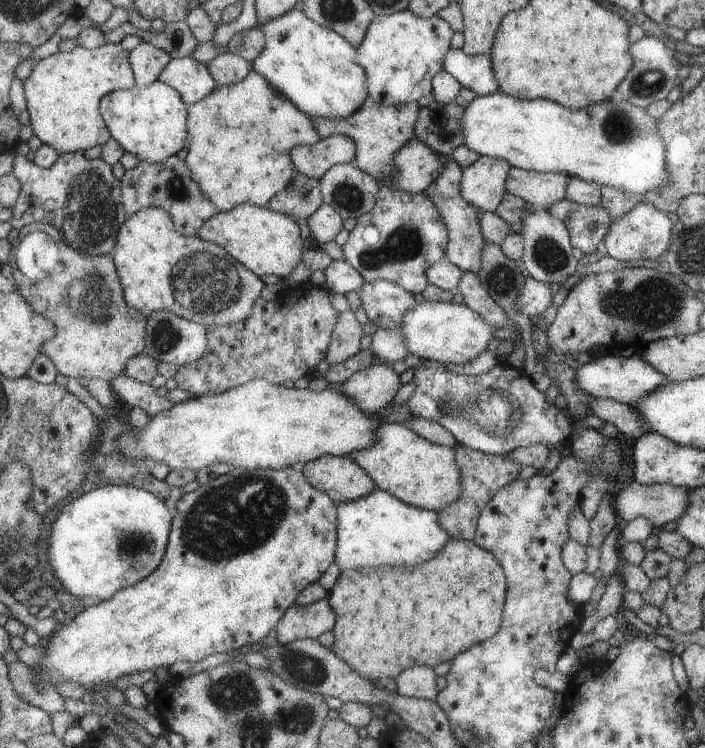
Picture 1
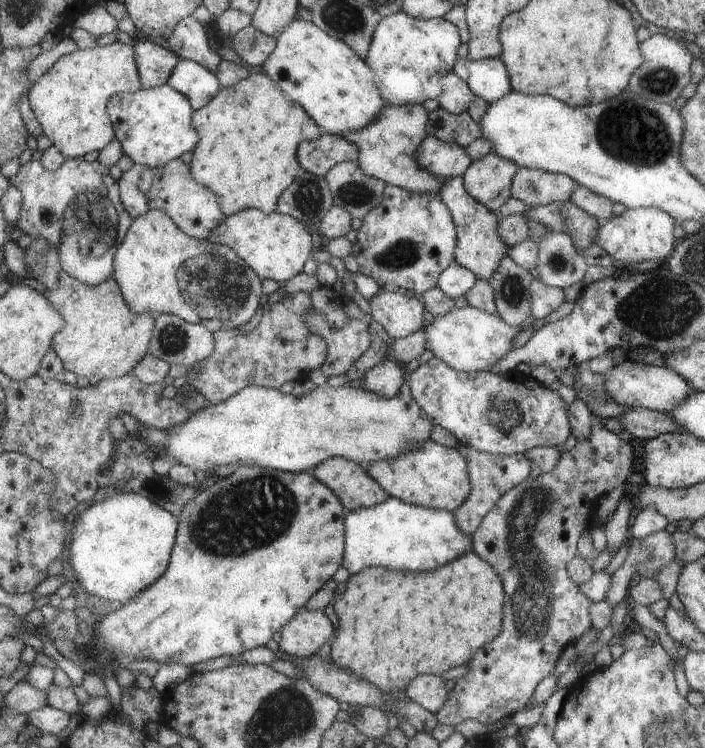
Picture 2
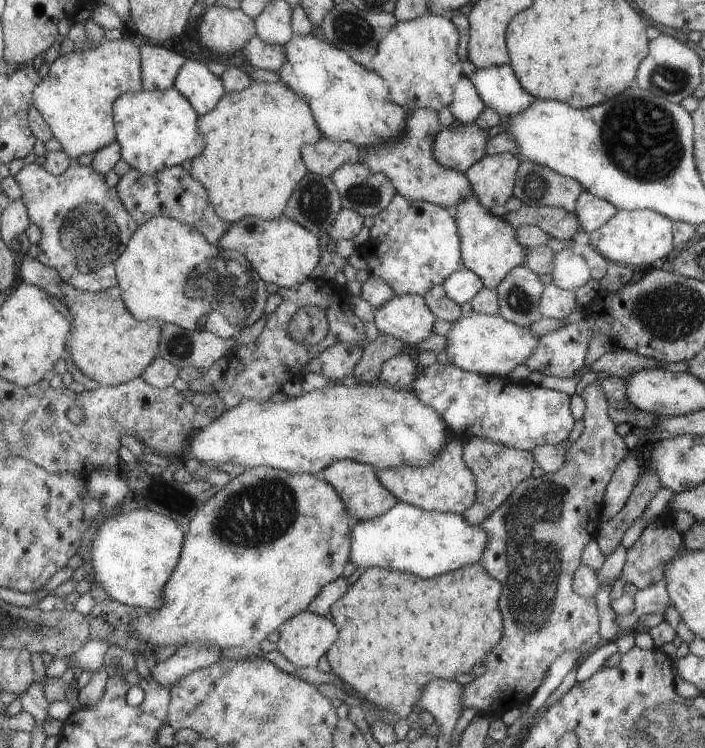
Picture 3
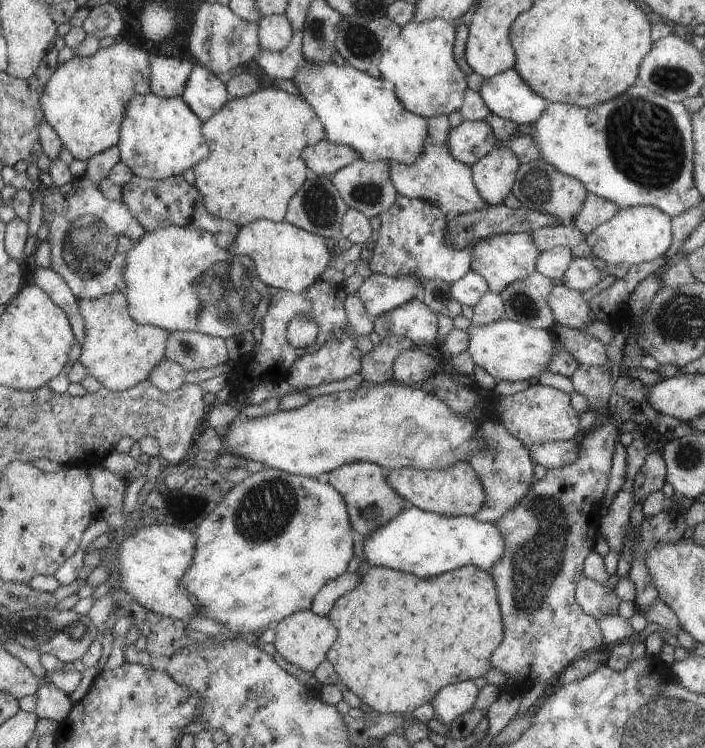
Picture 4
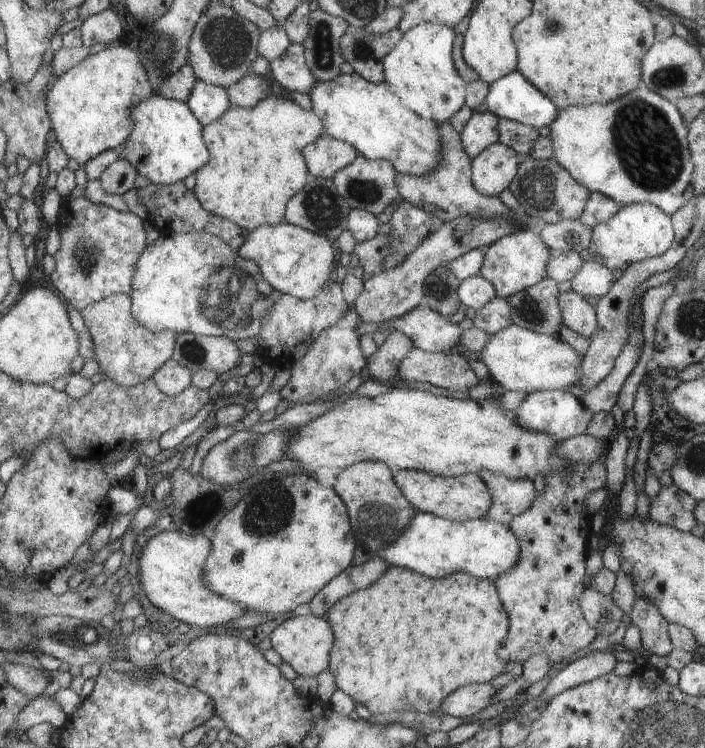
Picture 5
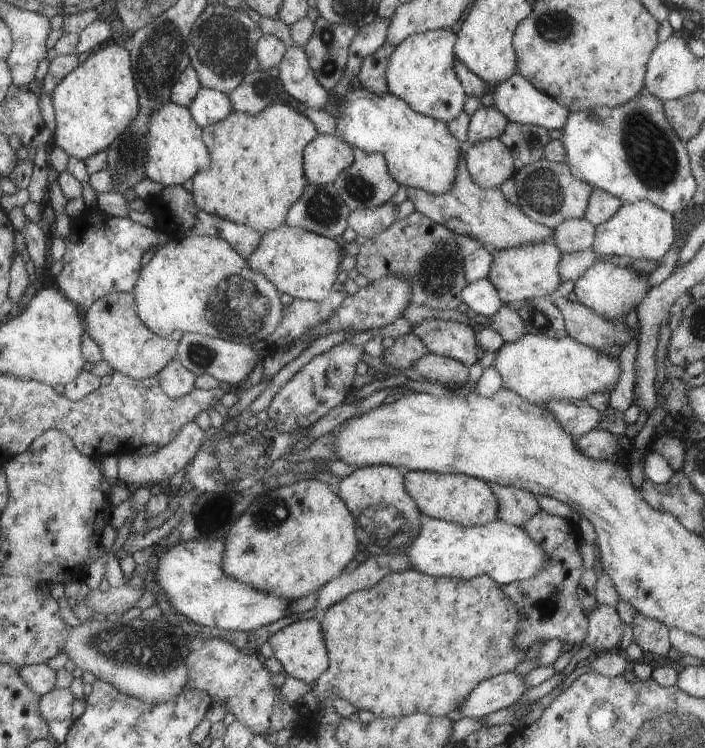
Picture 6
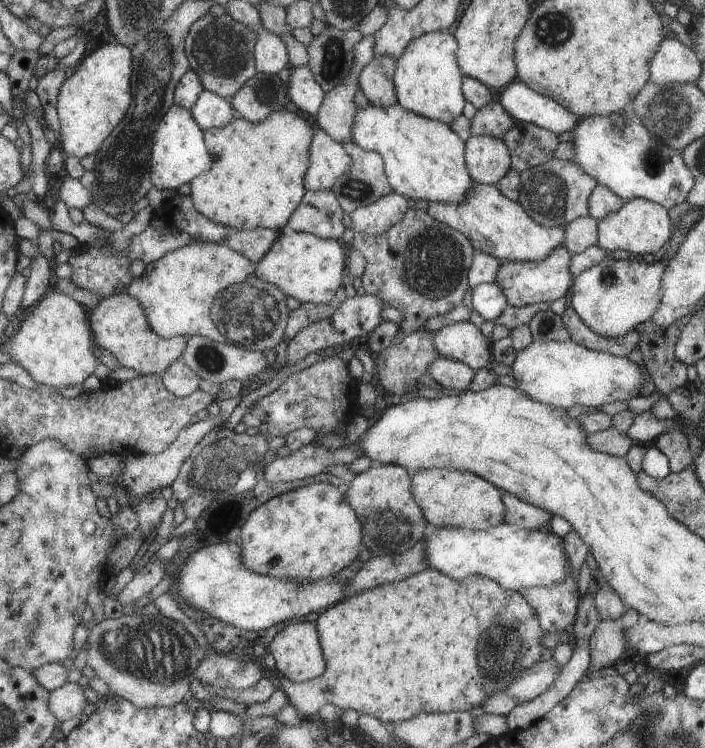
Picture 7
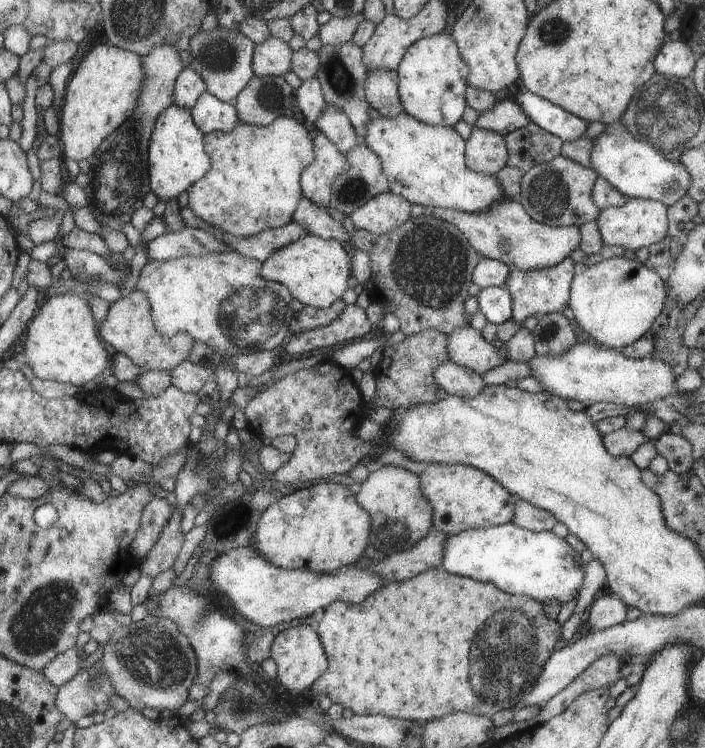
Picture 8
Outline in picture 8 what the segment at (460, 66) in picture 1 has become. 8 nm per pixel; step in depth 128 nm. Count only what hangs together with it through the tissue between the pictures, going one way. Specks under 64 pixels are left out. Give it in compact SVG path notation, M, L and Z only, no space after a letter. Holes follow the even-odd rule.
M520 85L514 86L509 98L523 108L531 123L557 136L562 142L578 141L586 132L587 121L568 113L560 106L555 106L552 102L547 102L547 99L539 98L539 95L531 94L531 91Z

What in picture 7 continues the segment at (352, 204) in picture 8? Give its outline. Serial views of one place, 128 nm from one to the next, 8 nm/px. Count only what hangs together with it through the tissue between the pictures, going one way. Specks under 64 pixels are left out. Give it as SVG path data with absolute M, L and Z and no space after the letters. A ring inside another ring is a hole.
M353 141L342 142L343 150L353 159L351 168L334 182L335 200L347 215L358 207L373 204L378 198L393 192L386 177L382 155L366 151Z

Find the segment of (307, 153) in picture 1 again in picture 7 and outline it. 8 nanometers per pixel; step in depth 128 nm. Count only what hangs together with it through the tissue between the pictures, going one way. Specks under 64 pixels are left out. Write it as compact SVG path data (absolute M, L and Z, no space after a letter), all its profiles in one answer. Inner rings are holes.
M321 128L310 142L310 168L303 174L303 186L311 192L332 190L334 182L351 168L353 159L340 142Z

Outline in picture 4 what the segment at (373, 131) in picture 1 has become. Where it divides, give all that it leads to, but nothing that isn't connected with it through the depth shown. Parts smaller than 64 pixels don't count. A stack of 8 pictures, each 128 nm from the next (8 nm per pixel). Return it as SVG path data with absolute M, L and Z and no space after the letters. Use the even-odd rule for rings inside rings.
M443 115L426 118L428 133L424 141L424 149L417 161L409 166L398 162L388 162L390 166L390 181L398 194L410 199L427 201L439 207L443 214L463 214L481 210L486 205L482 195L474 185L473 172L466 163L461 163L450 154L447 147L447 137L451 127L447 117Z

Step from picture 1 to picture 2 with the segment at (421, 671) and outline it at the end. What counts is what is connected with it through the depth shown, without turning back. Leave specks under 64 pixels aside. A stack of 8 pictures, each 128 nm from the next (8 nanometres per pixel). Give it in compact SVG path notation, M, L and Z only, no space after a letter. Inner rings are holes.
M421 674L421 676L411 678L404 696L411 702L419 704L421 708L436 713L441 708L441 704L447 700L447 693L440 676Z

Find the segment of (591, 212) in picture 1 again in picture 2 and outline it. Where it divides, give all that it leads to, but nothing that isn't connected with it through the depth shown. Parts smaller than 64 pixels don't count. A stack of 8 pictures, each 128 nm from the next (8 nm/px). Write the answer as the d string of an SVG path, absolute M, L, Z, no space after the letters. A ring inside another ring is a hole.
M570 200L529 207L523 217L541 224L546 230L568 234L579 250L591 246L600 224L598 219L575 206Z

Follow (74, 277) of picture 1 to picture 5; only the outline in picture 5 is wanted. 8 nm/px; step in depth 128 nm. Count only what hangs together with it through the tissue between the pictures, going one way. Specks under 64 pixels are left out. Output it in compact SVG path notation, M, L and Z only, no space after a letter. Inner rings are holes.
M115 293L79 311L91 336L98 372L111 382L117 382L119 386L133 386L151 377L155 370L173 356L174 340L177 336L171 330L158 333L147 330L134 318L130 306L130 295Z

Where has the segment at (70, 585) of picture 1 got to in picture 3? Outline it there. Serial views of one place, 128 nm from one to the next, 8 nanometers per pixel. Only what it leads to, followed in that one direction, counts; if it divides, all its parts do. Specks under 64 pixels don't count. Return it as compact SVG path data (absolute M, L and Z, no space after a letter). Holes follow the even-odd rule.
M135 507L125 514L108 517L101 522L95 537L91 540L89 558L91 558L94 579L110 599L129 607L137 607L142 613L158 609L159 606L163 606L162 592L175 566L178 565L182 544L183 534L177 523L146 508Z

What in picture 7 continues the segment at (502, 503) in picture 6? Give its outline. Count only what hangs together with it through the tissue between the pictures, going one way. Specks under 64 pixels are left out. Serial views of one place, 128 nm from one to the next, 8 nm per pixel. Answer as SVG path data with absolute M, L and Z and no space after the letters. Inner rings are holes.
M503 493L503 502L506 506L504 522L518 526L525 530L540 530L547 528L543 526L549 520L549 512L542 508L531 506L531 503L523 502L515 498L514 494Z

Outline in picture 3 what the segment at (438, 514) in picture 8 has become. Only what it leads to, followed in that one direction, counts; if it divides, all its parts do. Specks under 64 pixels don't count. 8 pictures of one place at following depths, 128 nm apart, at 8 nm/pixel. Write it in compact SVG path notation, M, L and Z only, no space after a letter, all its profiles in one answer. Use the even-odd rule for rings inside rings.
M453 437L442 448L439 456L427 466L394 466L377 473L382 485L399 501L424 511L459 513L474 504L477 484L473 472L462 459L462 440Z

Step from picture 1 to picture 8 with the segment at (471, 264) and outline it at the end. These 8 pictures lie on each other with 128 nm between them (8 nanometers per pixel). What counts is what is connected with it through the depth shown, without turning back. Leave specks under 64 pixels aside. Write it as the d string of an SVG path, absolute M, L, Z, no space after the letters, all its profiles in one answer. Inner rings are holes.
M569 257L549 268L517 270L511 267L505 289L510 292L514 302L512 319L519 325L529 316L534 315L538 318L543 314L562 313L569 305L570 281L576 272L577 267Z

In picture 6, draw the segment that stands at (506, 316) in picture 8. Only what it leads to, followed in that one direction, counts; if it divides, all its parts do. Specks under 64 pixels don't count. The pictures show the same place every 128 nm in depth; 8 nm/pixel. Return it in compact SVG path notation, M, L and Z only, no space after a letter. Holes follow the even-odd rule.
M487 278L466 283L465 288L462 289L462 298L465 306L485 317L497 313L503 303L498 296L497 288Z

